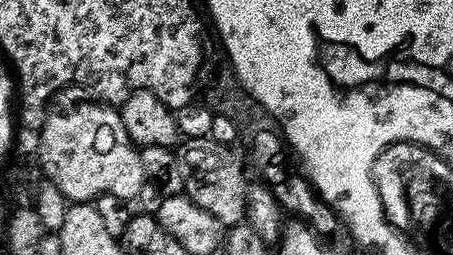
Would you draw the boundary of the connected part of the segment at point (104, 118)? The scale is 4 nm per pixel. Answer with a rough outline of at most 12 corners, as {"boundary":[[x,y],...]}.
{"boundary":[[61,89],[39,163],[70,202],[132,201],[147,183],[120,111]]}

